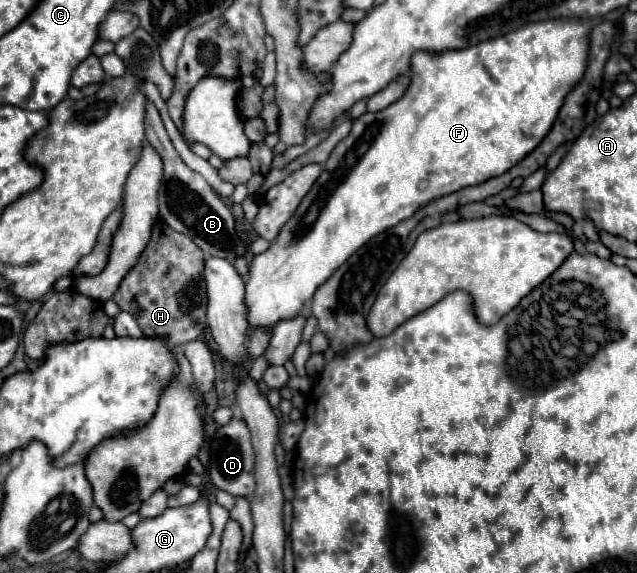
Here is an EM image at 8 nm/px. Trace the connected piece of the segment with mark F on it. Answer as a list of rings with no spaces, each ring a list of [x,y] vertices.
[[[547,19],[547,21],[527,23],[527,25],[523,25],[515,31],[509,31],[501,37],[493,37],[493,39],[481,41],[481,43],[465,47],[465,49],[447,49],[443,53],[417,51],[411,59],[413,75],[411,75],[411,85],[409,85],[407,93],[399,101],[391,103],[387,109],[377,111],[377,113],[363,113],[359,119],[353,121],[351,133],[345,139],[341,139],[337,143],[337,147],[331,151],[331,155],[325,163],[325,171],[315,181],[311,191],[305,195],[297,213],[281,229],[277,241],[271,245],[271,249],[267,249],[267,253],[253,257],[253,261],[249,265],[251,277],[247,281],[247,293],[245,293],[245,301],[249,307],[249,325],[251,327],[273,327],[275,321],[281,321],[283,317],[295,317],[295,313],[301,313],[303,307],[309,303],[315,289],[319,285],[323,285],[323,281],[327,281],[327,277],[331,277],[331,273],[339,265],[343,265],[343,261],[347,261],[347,257],[351,257],[351,253],[355,253],[359,247],[363,247],[371,237],[383,233],[383,229],[395,227],[403,219],[409,219],[421,205],[427,205],[435,197],[443,197],[443,195],[449,195],[463,187],[479,185],[479,183],[487,181],[489,177],[503,175],[507,169],[511,169],[511,165],[517,165],[527,153],[531,153],[531,149],[535,149],[535,145],[539,145],[539,141],[543,141],[543,137],[549,133],[569,91],[575,85],[579,85],[579,81],[583,79],[583,73],[587,69],[587,37],[591,33],[591,25],[593,25],[593,19]]]

